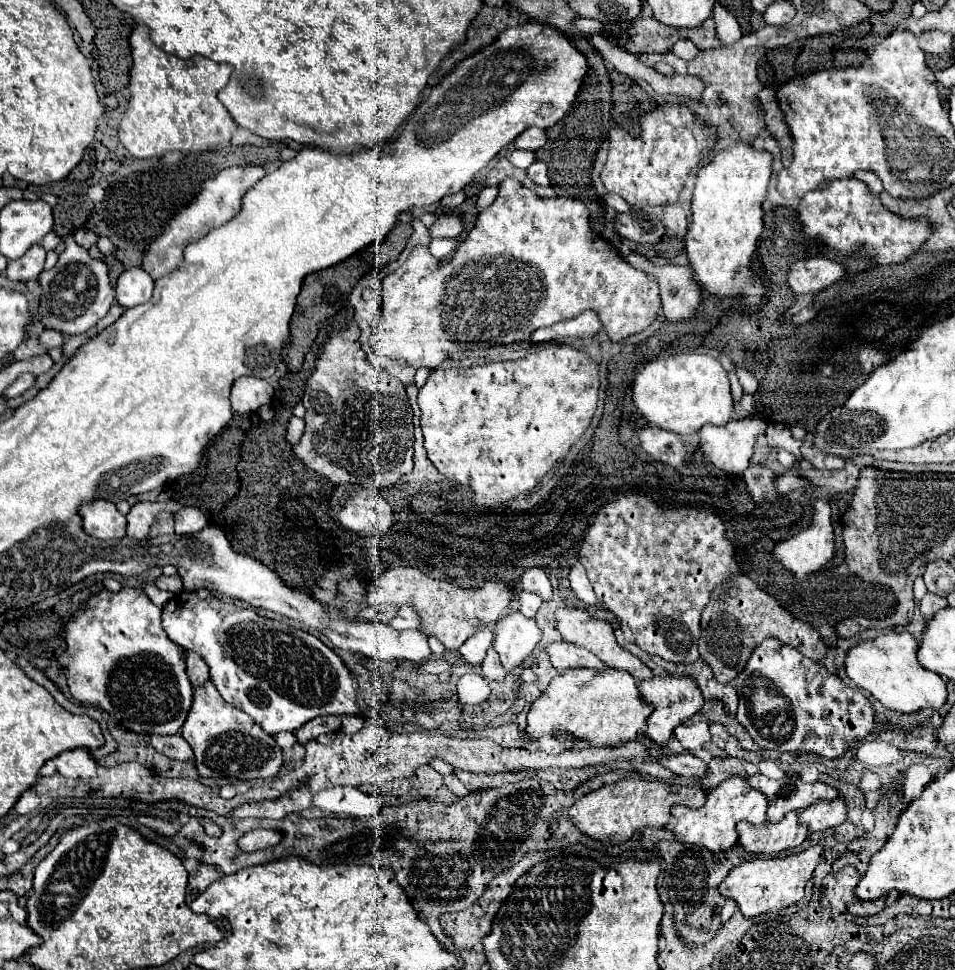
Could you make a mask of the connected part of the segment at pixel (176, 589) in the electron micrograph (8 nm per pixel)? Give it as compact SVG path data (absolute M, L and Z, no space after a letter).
M176 573L176 575L160 575L156 581L156 587L160 587L160 589L164 589L164 591L170 591L170 593L180 593L182 591L182 577Z

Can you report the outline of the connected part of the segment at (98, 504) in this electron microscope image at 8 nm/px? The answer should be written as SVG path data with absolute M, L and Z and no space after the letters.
M94 501L82 507L84 531L96 539L122 539L126 533L126 517L118 513L116 505L110 501Z

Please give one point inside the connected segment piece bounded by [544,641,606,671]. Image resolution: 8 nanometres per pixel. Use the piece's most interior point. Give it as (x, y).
(562, 654)

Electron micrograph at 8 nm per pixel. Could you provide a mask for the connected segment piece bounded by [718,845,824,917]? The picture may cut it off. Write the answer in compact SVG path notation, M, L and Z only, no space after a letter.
M812 845L804 851L790 853L786 857L768 857L768 859L750 859L736 865L728 877L720 883L720 895L734 899L740 911L746 917L754 917L768 911L778 911L790 905L796 905L804 897L804 889L808 879L812 877L816 865L824 861L822 845Z

